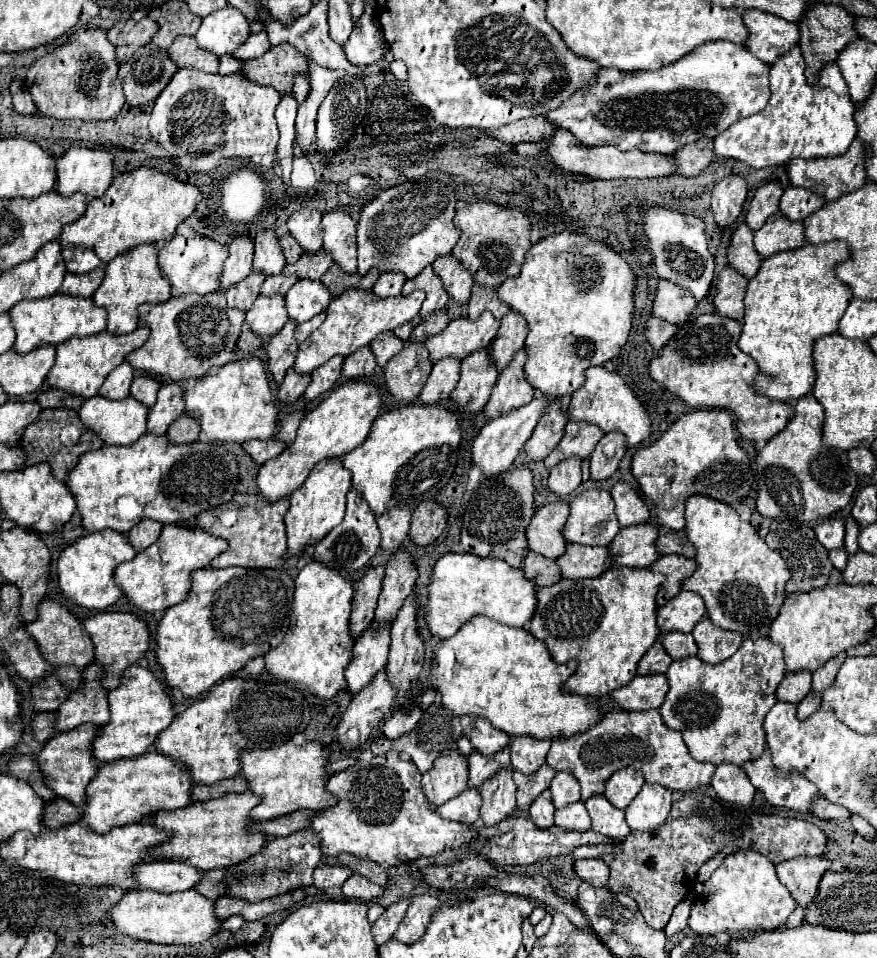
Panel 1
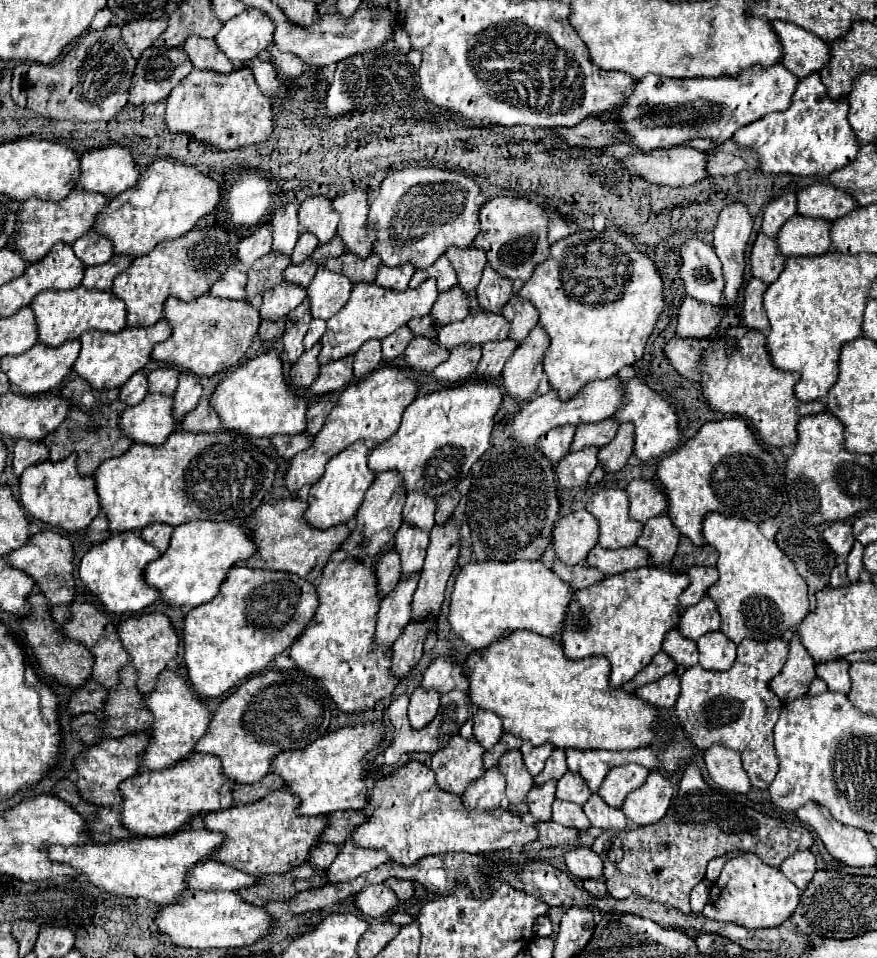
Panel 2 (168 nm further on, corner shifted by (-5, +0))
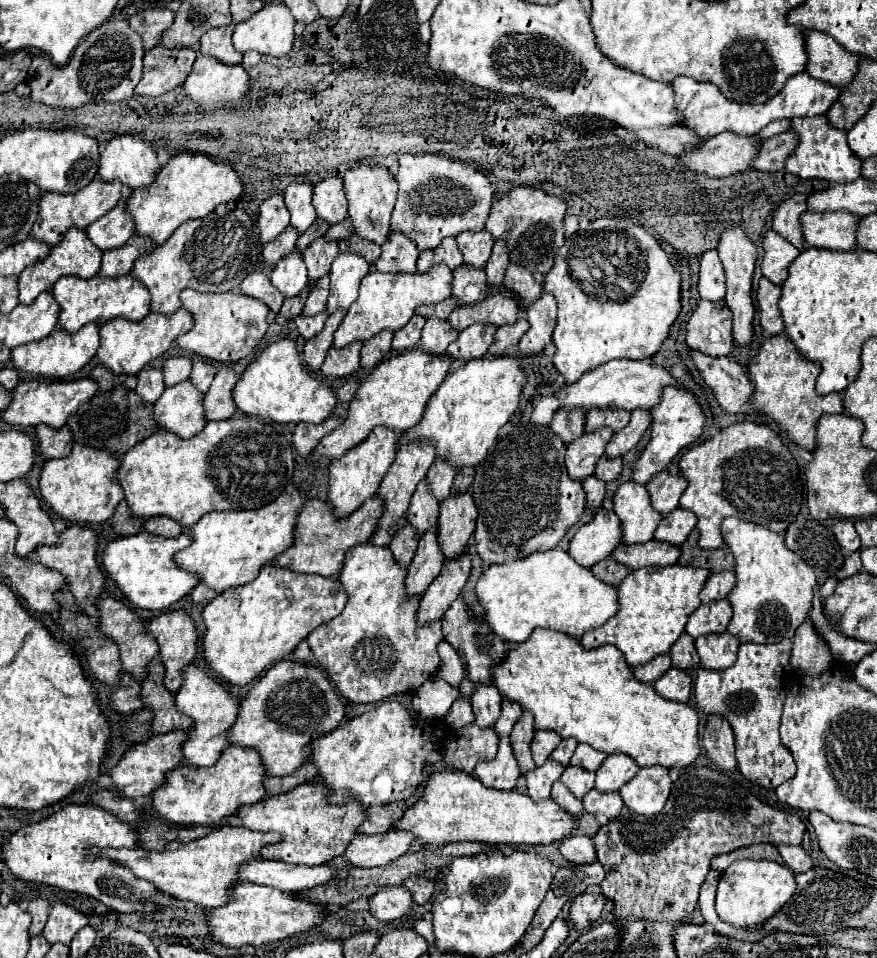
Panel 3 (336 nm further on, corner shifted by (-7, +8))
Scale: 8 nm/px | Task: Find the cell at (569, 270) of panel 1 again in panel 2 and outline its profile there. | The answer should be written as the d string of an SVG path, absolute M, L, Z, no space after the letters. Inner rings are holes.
M607 228L603 232L575 232L565 240L555 242L551 246L549 260L545 260L545 264L541 264L537 272L533 272L531 280L521 288L519 296L533 302L533 306L541 312L539 324L547 328L547 334L551 338L543 366L551 388L557 390L561 398L569 398L577 394L577 390L587 382L609 378L623 366L631 366L641 360L647 340L653 334L665 308L663 280L655 268L655 262L617 228ZM531 288L535 296L531 296ZM613 292L621 292L621 296L613 300Z

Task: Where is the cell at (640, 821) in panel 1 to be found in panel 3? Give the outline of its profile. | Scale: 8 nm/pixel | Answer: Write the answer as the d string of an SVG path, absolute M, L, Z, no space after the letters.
M647 766L621 788L625 806L641 816L655 816L663 810L671 792L671 776L663 766Z

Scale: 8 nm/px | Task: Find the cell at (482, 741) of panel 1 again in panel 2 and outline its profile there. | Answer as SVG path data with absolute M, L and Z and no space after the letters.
M477 710L473 716L473 736L485 750L493 748L493 744L503 736L501 718L489 710Z

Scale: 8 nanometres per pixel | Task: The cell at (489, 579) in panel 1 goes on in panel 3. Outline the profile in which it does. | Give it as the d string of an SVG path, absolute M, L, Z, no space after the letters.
M553 548L551 552L533 552L533 556L525 556L523 560L513 560L507 564L487 566L475 584L475 594L483 608L483 616L491 632L495 632L501 640L509 640L509 642L527 640L533 628L537 626L581 638L587 630L593 630L599 624L605 624L619 608L615 586L605 584L599 578L595 578L589 568L579 566L561 548Z

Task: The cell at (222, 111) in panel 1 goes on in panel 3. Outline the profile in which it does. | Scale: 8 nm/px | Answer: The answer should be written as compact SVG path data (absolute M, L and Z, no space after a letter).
M197 56L193 70L183 84L185 94L203 108L241 104L249 86L249 74L241 64L227 66L211 56Z

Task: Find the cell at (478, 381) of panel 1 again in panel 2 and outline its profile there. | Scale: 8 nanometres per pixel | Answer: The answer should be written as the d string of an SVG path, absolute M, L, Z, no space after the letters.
M509 338L503 342L483 344L483 356L477 366L477 374L481 378L499 378L505 362L509 360L509 356L513 354L515 348L517 348L517 342L509 340Z

